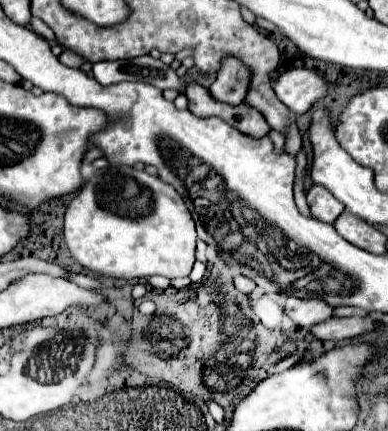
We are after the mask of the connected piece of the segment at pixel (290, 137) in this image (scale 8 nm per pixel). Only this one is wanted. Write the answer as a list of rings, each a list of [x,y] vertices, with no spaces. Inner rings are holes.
[[[292,120],[288,129],[289,131],[285,140],[285,151],[291,156],[296,157],[302,146],[302,137],[294,120]]]

